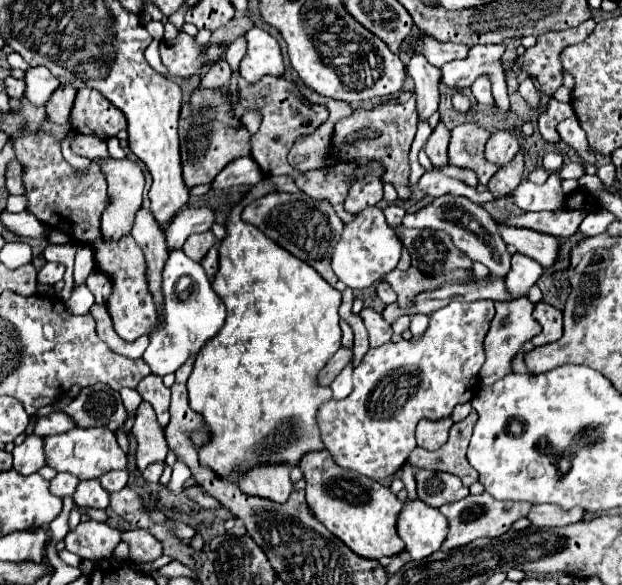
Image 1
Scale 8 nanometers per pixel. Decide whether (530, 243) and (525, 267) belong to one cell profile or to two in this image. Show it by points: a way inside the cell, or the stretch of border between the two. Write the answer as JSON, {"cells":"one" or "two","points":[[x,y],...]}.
{"cells":"two","points":[[517,253],[533,258],[545,269]]}

